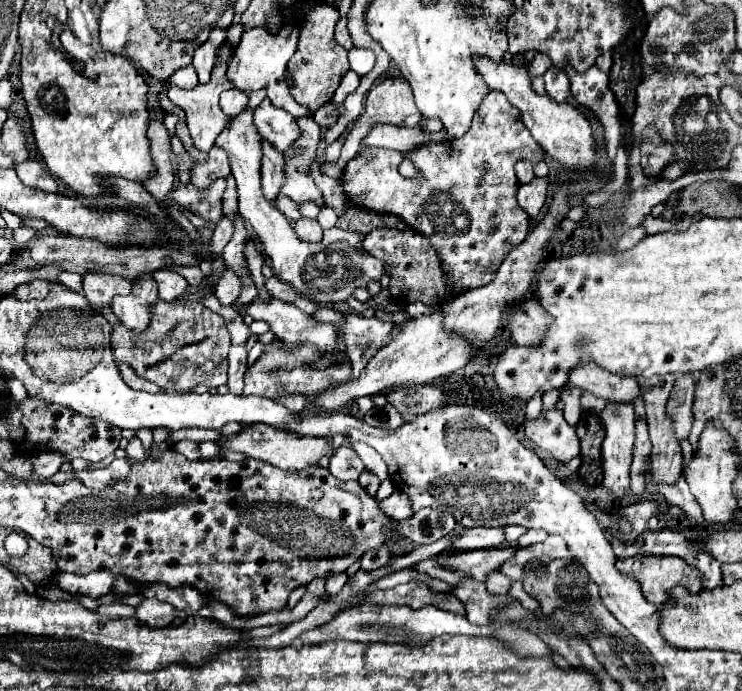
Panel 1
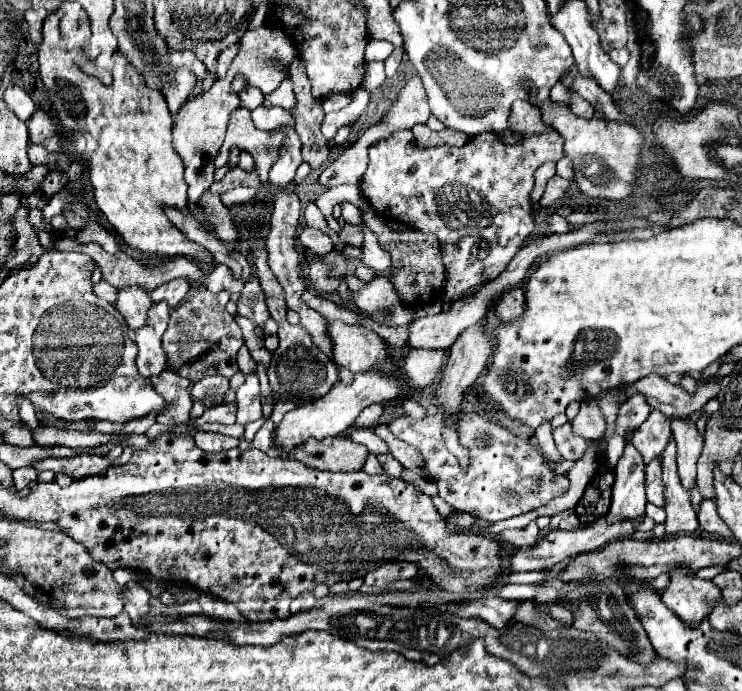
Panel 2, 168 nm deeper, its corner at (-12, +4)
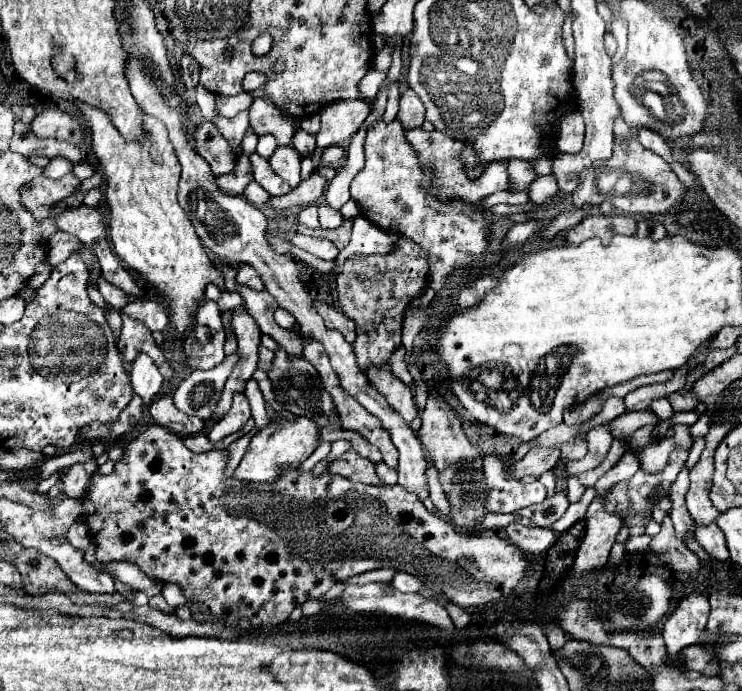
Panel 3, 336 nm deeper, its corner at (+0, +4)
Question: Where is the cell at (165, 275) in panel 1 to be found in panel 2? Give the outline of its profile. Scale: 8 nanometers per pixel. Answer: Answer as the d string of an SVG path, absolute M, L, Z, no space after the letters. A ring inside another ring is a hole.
M172 279L172 281L156 287L156 289L150 293L150 297L152 297L154 303L158 303L158 301L164 299L164 301L168 301L170 307L178 307L178 305L186 299L188 291L190 291L188 279Z

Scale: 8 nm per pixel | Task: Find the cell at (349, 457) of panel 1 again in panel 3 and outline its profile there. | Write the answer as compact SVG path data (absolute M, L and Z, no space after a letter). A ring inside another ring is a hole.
M378 463L378 465L376 465L376 473L378 473L378 477L380 477L382 481L386 481L388 485L396 485L396 481L398 481L398 469L390 469L390 467L384 465L384 463Z

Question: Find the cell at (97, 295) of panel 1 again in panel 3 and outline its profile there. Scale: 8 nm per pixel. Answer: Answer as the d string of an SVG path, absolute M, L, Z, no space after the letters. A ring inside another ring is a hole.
M122 315L122 321L124 321L124 327L122 327L122 335L120 335L118 347L120 347L124 363L132 363L132 361L136 361L138 353L146 353L146 355L152 357L152 361L160 369L160 373L164 377L164 385L170 385L174 371L166 363L166 359L162 355L162 349L156 347L152 333L144 327L144 323L134 321L128 315Z

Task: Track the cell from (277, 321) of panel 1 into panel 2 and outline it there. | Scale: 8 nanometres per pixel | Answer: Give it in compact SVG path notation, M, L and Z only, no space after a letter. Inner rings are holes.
M328 323L328 337L332 339L332 361L352 373L380 367L388 375L398 375L394 363L388 359L384 339L362 325Z

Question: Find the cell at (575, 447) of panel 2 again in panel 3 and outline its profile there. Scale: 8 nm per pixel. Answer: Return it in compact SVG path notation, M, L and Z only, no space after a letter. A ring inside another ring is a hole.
M530 449L520 461L510 465L512 471L508 471L508 475L514 479L522 479L528 475L538 479L542 473L546 473L554 467L558 457L560 457L558 449Z

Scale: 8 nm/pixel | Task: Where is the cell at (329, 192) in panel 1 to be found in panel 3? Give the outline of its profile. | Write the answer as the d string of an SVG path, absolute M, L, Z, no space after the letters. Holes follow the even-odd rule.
M404 237L394 253L352 257L344 263L342 273L336 277L336 291L342 311L356 323L354 355L362 373L368 367L388 363L390 355L402 343L402 311L424 287L428 277L428 253Z

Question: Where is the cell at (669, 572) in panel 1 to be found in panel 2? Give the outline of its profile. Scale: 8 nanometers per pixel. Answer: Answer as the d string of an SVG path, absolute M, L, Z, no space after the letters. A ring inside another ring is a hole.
M674 567L668 575L670 583L662 601L688 625L700 623L708 615L710 603L720 597L720 589L712 581L696 577L690 567Z

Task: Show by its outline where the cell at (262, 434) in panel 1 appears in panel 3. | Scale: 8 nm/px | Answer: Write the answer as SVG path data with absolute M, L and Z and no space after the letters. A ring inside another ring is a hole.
M348 451L348 457L340 457L336 461L330 463L330 473L352 479L352 481L360 481L360 483L368 483L368 485L384 485L384 481L380 481L380 477L376 475L376 465L364 457L360 457L356 451Z

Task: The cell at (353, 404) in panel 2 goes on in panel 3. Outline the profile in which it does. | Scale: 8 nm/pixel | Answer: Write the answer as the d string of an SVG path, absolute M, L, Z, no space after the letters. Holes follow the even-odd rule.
M296 417L296 421L292 423L288 421L270 423L268 427L256 431L254 437L250 439L250 447L242 457L240 465L236 467L234 479L246 483L274 483L282 475L282 471L292 471L300 467L300 463L306 461L308 455L312 455L318 443L320 443L320 431L312 419Z

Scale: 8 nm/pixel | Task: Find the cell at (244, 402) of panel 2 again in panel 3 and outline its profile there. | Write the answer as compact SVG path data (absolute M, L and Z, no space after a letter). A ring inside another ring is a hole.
M236 395L228 415L224 419L220 419L218 423L214 423L206 437L212 443L216 443L216 441L224 439L226 435L232 435L232 433L240 431L248 423L248 419L250 419L250 403L248 403L248 399L244 395Z

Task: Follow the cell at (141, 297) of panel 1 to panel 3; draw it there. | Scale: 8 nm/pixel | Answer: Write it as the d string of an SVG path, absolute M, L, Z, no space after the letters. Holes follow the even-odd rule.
M140 353L138 359L132 363L130 379L132 379L132 389L142 397L144 407L148 407L162 389L162 375L158 367L152 363L152 359L144 353Z

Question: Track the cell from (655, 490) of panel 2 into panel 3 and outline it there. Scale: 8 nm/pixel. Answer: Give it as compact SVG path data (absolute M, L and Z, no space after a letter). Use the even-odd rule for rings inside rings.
M666 497L658 499L658 501L654 503L654 509L652 509L652 517L654 517L654 521L656 521L656 523L662 523L664 517L670 513L670 509L672 509L672 505L670 505L670 501L668 501Z

